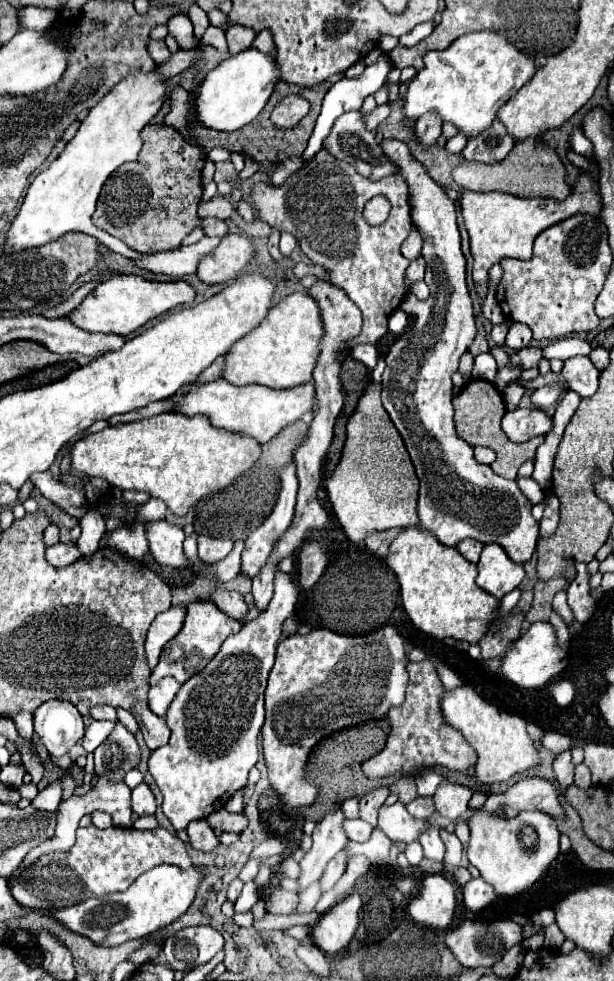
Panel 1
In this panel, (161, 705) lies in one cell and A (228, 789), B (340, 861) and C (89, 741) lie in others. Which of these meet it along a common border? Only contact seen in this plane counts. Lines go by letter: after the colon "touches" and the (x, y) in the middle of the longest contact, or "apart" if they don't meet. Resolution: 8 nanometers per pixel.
A: touches (172, 700)
B: apart
C: apart

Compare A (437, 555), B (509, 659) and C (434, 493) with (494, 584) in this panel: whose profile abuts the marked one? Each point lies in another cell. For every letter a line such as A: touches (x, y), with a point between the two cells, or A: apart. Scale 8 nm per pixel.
A: touches (482, 588)
B: apart
C: touches (505, 552)

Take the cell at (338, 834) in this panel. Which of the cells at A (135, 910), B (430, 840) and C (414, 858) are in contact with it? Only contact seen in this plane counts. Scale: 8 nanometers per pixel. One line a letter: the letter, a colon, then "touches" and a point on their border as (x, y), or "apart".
A: apart
B: apart
C: apart

